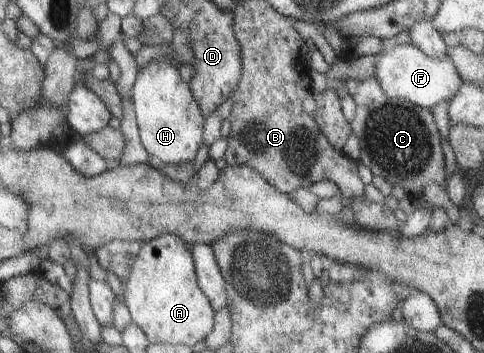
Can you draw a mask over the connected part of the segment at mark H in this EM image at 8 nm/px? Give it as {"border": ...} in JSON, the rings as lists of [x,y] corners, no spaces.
{"border":[[[151,59],[135,76],[130,97],[135,113],[140,145],[149,155],[149,160],[176,165],[193,161],[201,145],[202,117],[192,92],[180,78],[178,66],[166,63],[164,59]]]}

